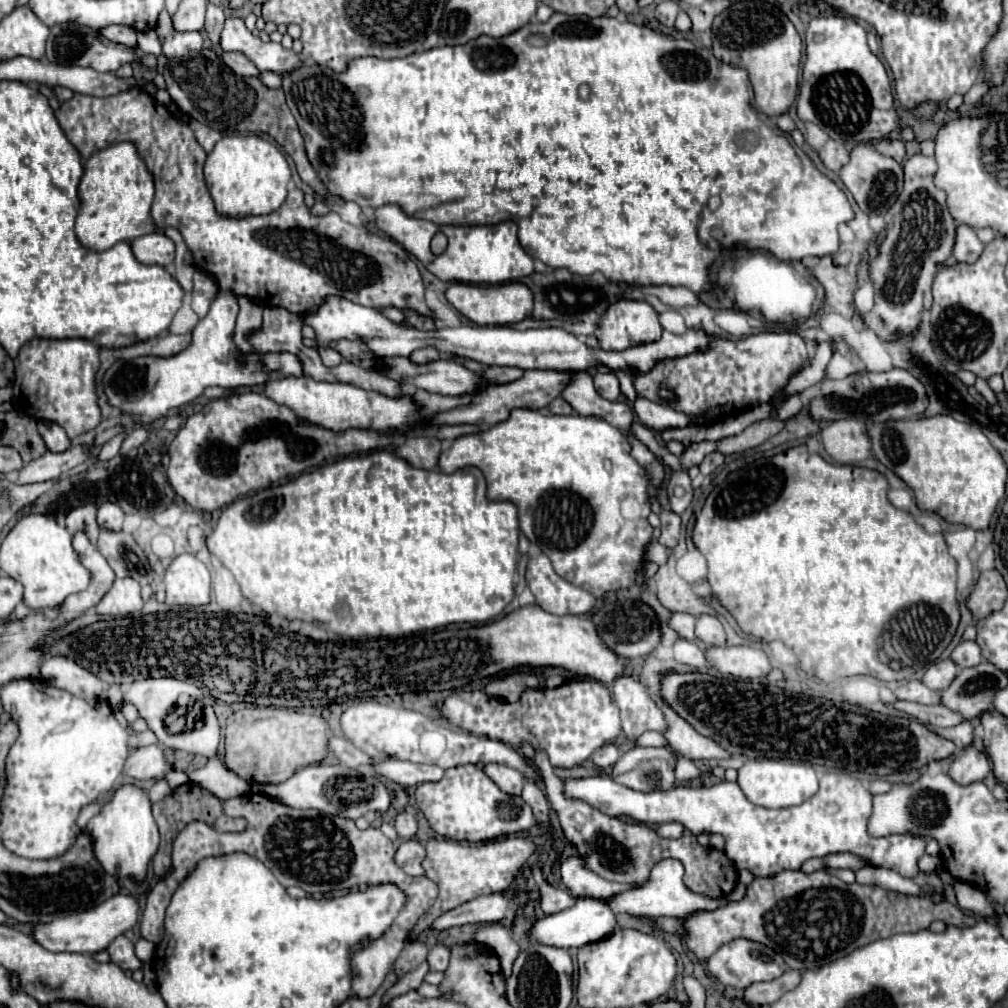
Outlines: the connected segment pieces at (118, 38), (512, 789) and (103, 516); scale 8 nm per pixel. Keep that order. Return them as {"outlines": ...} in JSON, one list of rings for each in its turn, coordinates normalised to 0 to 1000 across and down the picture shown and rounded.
{"outlines":[[[[109,25],[105,29],[99,29],[99,35],[103,35],[105,39],[109,39],[113,43],[121,43],[125,47],[133,47],[137,31],[125,27],[125,25]]],[[[486,757],[486,759],[480,759],[480,767],[500,785],[500,787],[506,787],[506,789],[516,789],[518,787],[518,781],[520,781],[520,771],[504,761],[504,759],[494,759],[494,757]]],[[[105,499],[97,503],[97,521],[109,527],[119,527],[121,525],[121,517],[123,517],[123,507],[119,505],[119,501],[113,499]]]]}

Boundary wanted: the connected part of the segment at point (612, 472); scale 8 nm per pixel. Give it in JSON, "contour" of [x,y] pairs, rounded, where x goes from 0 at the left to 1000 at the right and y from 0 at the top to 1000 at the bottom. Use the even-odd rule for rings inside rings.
{"contour":[[[508,406],[506,414],[498,420],[492,420],[490,424],[482,426],[482,428],[474,428],[474,430],[466,430],[466,432],[456,432],[454,436],[450,436],[450,439],[437,449],[435,455],[435,463],[438,469],[450,469],[452,465],[460,465],[464,461],[474,463],[484,479],[484,493],[490,497],[508,497],[514,505],[516,505],[516,525],[518,529],[532,539],[548,557],[552,568],[556,572],[560,572],[562,576],[565,576],[571,582],[581,584],[585,590],[589,592],[597,592],[603,586],[613,586],[613,584],[621,584],[625,582],[635,564],[637,564],[637,557],[639,557],[639,547],[647,535],[647,523],[643,519],[643,511],[645,511],[645,491],[643,491],[643,473],[639,469],[639,463],[633,461],[633,457],[625,451],[625,439],[621,438],[621,434],[607,424],[601,418],[595,418],[593,414],[575,414],[575,412],[538,412],[534,406]],[[619,495],[629,495],[631,497],[631,509],[625,509],[623,513],[617,509],[617,497]]]}

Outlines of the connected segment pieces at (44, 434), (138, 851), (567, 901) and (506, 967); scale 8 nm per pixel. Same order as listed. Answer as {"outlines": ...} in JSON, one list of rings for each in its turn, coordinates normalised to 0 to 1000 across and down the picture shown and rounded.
{"outlines":[[[[38,418],[38,430],[46,439],[48,447],[65,447],[69,445],[69,436],[65,434],[65,428],[60,422],[54,422],[52,418]]],[[[135,779],[117,781],[111,793],[101,799],[99,807],[87,814],[85,824],[93,832],[93,848],[105,862],[105,866],[111,866],[115,872],[143,872],[147,856],[157,842],[157,818],[151,811],[151,797],[147,785]]],[[[528,860],[528,870],[532,872],[534,876],[534,882],[538,886],[538,894],[536,894],[536,900],[540,904],[540,908],[548,908],[548,906],[556,906],[558,902],[563,902],[571,896],[571,890],[567,890],[562,882],[554,882],[554,880],[548,880],[540,874],[538,866],[534,860]]],[[[488,916],[488,918],[480,918],[472,924],[472,934],[476,936],[482,936],[490,941],[490,945],[494,947],[496,951],[496,957],[498,957],[498,965],[500,969],[506,969],[508,965],[508,955],[512,953],[514,949],[514,936],[508,932],[508,926],[494,918],[494,916]]]]}

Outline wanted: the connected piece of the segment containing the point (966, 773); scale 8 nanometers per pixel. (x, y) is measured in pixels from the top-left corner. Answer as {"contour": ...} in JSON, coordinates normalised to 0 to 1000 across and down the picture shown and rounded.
{"contour":[[[968,741],[956,743],[956,747],[944,757],[942,771],[952,779],[962,779],[968,775],[976,775],[982,767],[982,755],[980,749],[970,745]]]}

